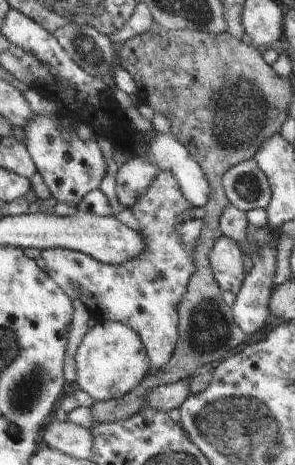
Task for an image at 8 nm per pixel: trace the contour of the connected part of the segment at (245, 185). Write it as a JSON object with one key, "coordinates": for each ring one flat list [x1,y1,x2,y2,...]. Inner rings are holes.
{"coordinates":[[254,159,233,167,223,177,223,186,231,205,243,212,268,205,271,193,264,172]]}

